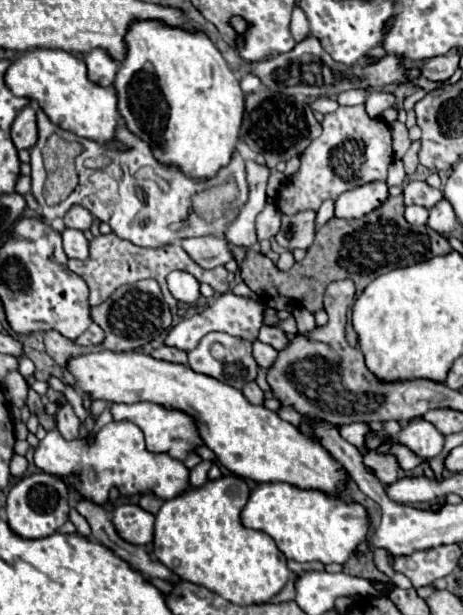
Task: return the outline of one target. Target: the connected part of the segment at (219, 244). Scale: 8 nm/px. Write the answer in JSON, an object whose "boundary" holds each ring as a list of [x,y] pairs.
{"boundary":[[[215,236],[185,238],[181,242],[181,246],[191,256],[191,260],[195,260],[201,268],[207,268],[207,270],[225,266],[233,258],[227,248],[227,242],[223,238],[215,238]]]}

